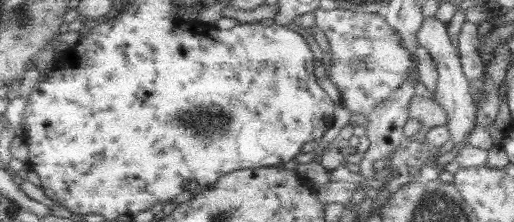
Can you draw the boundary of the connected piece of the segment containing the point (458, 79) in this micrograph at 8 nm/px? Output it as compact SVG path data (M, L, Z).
M425 18L423 26L417 32L417 38L420 46L425 48L435 60L439 72L435 99L449 113L449 122L446 125L451 131L451 144L455 144L461 150L469 145L469 136L475 130L477 118L476 107L473 103L473 96L469 92L469 82L464 73L460 53L458 48L451 44L449 34L447 34L447 25L437 18Z

